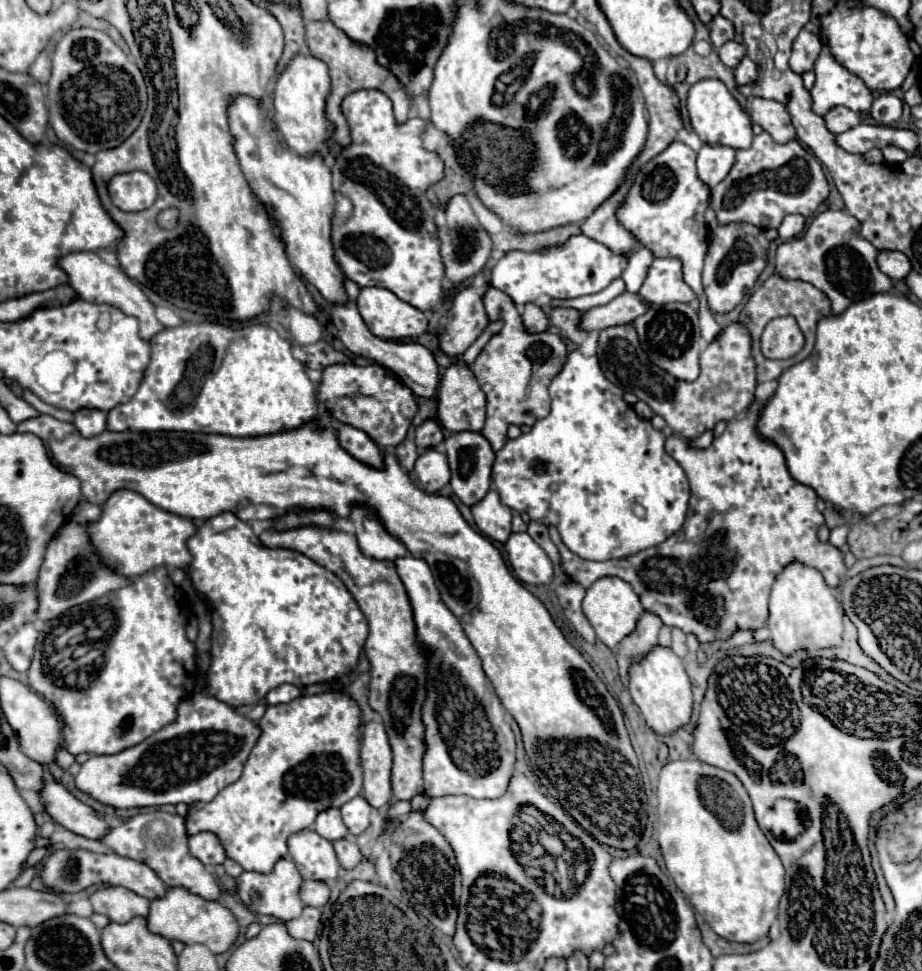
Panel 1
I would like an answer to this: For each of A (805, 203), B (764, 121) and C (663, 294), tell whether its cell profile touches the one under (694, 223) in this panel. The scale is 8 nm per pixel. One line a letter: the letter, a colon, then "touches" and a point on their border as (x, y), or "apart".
A: touches (709, 197)
B: apart
C: touches (681, 274)

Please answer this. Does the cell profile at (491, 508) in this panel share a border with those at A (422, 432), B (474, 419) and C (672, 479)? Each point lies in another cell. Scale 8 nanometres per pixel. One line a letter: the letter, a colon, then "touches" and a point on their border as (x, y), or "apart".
A: apart
B: apart
C: touches (501, 501)

